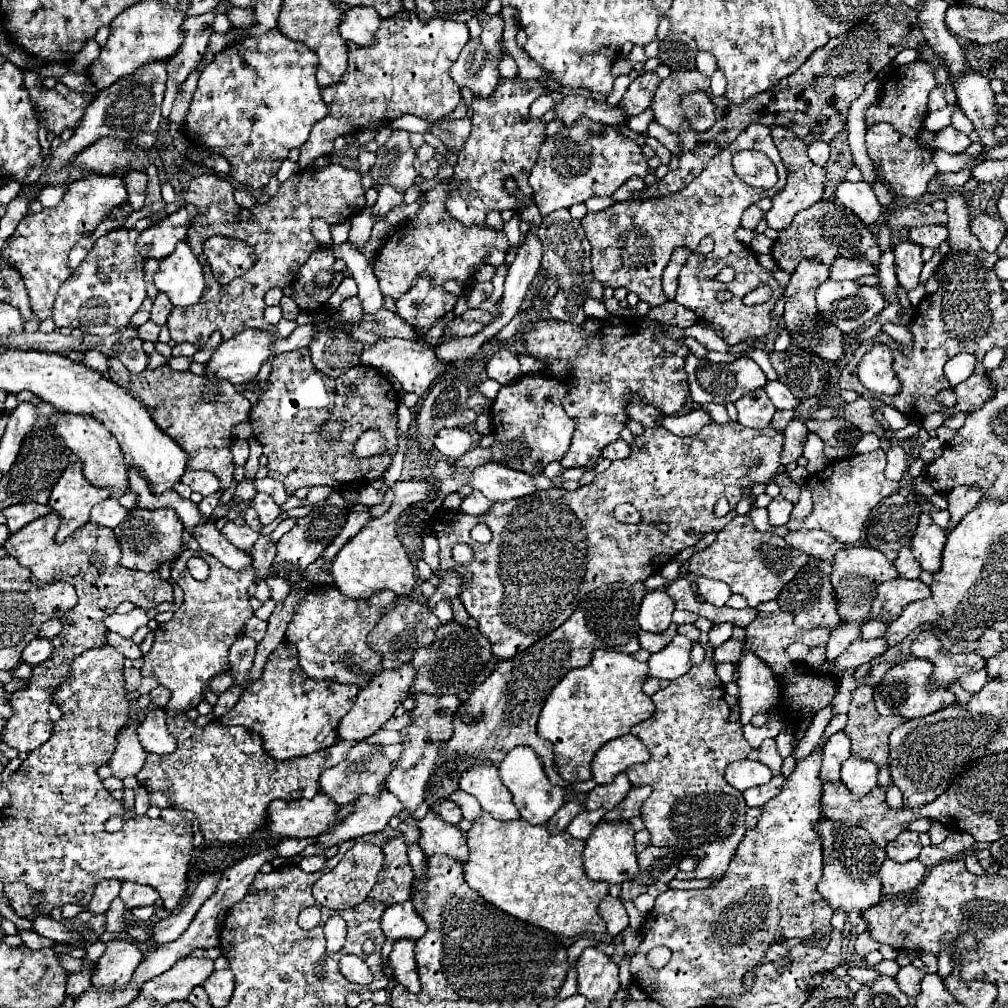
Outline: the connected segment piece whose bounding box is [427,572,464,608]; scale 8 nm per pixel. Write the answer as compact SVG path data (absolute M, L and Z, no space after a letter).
M455 572L441 573L439 586L435 593L428 599L427 604L433 608L439 601L443 599L453 599L459 596L464 576Z

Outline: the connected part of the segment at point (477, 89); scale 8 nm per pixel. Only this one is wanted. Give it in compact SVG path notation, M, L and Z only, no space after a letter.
M493 17L487 23L483 23L483 33L477 39L469 39L467 45L463 47L459 59L451 65L449 75L453 77L453 81L459 87L467 87L475 97L489 97L493 93L493 89L499 83L499 71L497 71L497 63L501 59L501 49L499 49L499 41L503 35L503 19L501 17Z

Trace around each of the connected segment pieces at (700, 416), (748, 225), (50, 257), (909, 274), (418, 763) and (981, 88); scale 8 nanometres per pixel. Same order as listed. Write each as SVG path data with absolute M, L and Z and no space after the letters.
M695 409L691 413L685 413L685 415L679 415L679 417L669 417L669 415L663 415L663 419L659 421L661 427L665 427L667 431L675 433L675 435L681 435L681 437L693 437L699 433L699 429L709 423L711 417L701 411L701 409Z
M751 205L751 207L743 213L743 217L741 217L741 227L755 231L755 227L759 225L759 221L761 221L763 217L765 217L765 213L763 213L757 205Z
M93 173L69 183L57 207L25 215L19 221L11 241L1 249L1 257L7 263L11 263L25 279L25 287L31 299L31 309L39 319L51 317L57 289L71 275L71 271L67 269L67 255L71 247L81 237L89 235L99 225L99 221L103 221L109 215L109 211L125 205L127 201L129 201L129 191L125 177Z
M901 241L893 247L895 255L895 273L903 289L915 289L919 285L919 273L923 267L921 247L913 241Z
M421 693L415 697L415 709L411 711L413 725L403 731L403 735L405 735L403 755L395 763L393 773L385 781L385 787L405 805L405 811L409 815L413 815L415 809L419 807L419 803L423 803L425 785L435 769L441 745L445 745L445 741L449 741L449 737L453 735L453 713L457 711L459 705L461 705L461 701L453 695L451 697L435 697L435 695Z
M965 73L961 81L955 83L955 87L961 111L975 125L975 131L979 133L983 147L1003 145L1007 139L997 137L993 131L997 127L999 109L995 93L989 87L989 79L981 73Z

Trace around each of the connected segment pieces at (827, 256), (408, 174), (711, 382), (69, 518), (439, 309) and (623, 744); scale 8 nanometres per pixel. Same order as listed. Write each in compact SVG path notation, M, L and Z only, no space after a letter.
M837 199L819 201L819 203L811 205L809 209L797 213L793 223L785 231L779 231L779 237L773 245L773 259L775 259L777 267L781 267L787 273L793 273L797 263L803 257L811 257L825 265L831 265L837 255L845 257L845 259L863 257L873 267L879 267L879 261L881 261L881 249L879 249L879 243L877 243L871 227L861 223L859 217L853 215L847 207L843 207Z
M395 129L385 145L377 149L377 161L371 167L371 177L377 185L389 183L399 191L405 191L415 183L415 149L409 143L409 131Z
M693 353L687 355L685 359L685 371L689 375L689 389L693 395L695 403L721 403L725 405L727 401L737 401L749 391L761 389L767 383L765 373L761 367L751 359L751 357L739 357L733 363L705 363L701 365L701 359L697 359Z
M69 463L49 497L51 509L61 517L61 527L55 541L63 543L67 537L71 537L77 527L89 521L93 505L109 499L111 495L111 489L95 487L85 479L81 463Z
M419 277L397 301L397 315L417 329L429 329L447 313L449 303L455 309L457 295L447 293L443 287L431 287L427 277Z
M621 735L617 739L607 741L595 755L591 771L597 783L611 783L617 773L623 773L629 765L647 763L649 749L645 749L643 741L633 735Z

